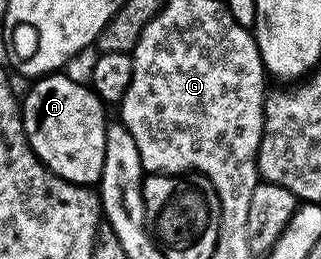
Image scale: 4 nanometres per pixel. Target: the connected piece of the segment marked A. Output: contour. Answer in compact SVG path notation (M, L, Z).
M51 74L33 81L34 89L20 104L22 129L45 168L68 183L94 186L101 181L104 170L107 109L93 88L62 75L66 74Z

